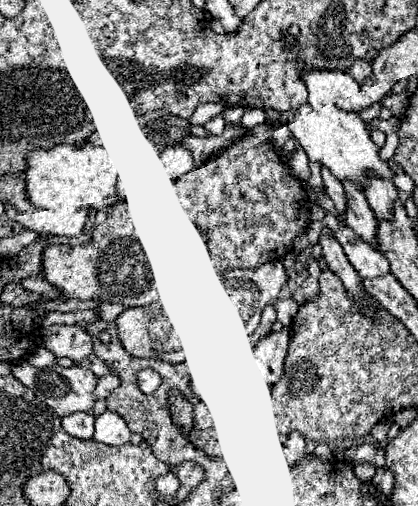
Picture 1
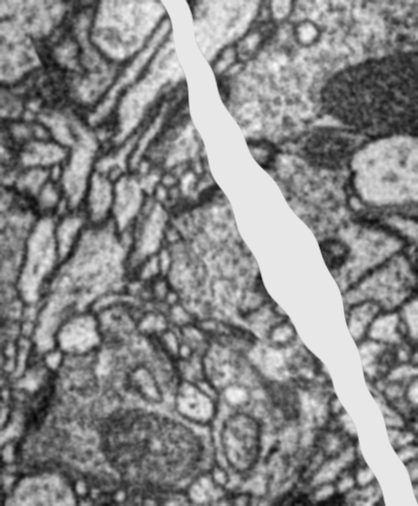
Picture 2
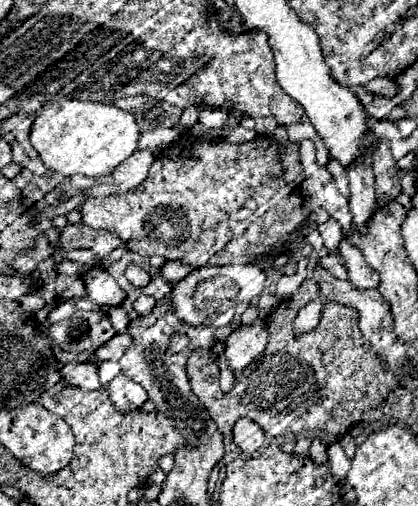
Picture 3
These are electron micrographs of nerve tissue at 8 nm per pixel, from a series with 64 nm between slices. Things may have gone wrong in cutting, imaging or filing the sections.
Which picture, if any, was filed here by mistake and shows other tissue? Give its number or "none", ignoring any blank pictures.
none

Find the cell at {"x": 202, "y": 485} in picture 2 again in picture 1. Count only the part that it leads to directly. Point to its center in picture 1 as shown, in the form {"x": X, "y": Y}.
{"x": 295, "y": 444}

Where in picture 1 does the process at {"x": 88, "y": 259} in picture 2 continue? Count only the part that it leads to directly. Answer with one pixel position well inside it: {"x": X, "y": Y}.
{"x": 397, "y": 243}

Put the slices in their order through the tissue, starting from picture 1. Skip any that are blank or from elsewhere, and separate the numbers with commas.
1, 3, 2

